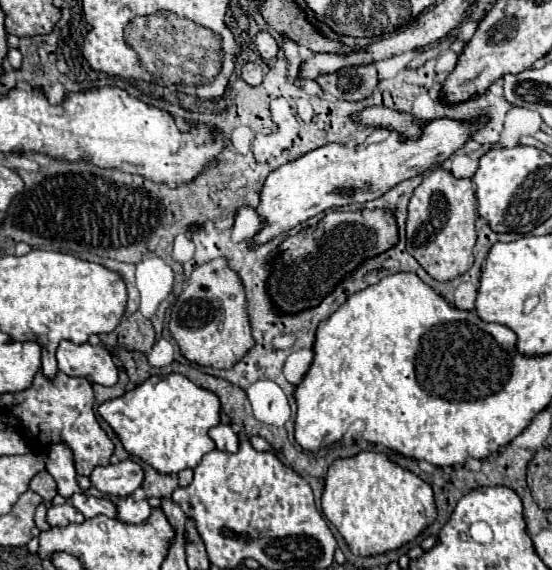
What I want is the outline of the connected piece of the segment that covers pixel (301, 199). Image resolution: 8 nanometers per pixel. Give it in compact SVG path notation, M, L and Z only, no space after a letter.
M438 117L422 125L422 133L414 137L402 137L394 129L376 129L362 145L348 147L340 143L328 143L318 147L296 161L290 161L266 177L260 193L258 215L264 217L264 229L254 237L254 243L266 243L268 239L292 229L298 223L330 209L354 203L366 203L382 197L394 185L422 175L430 165L444 163L452 153L462 149L476 131L488 123L488 117L452 119Z

